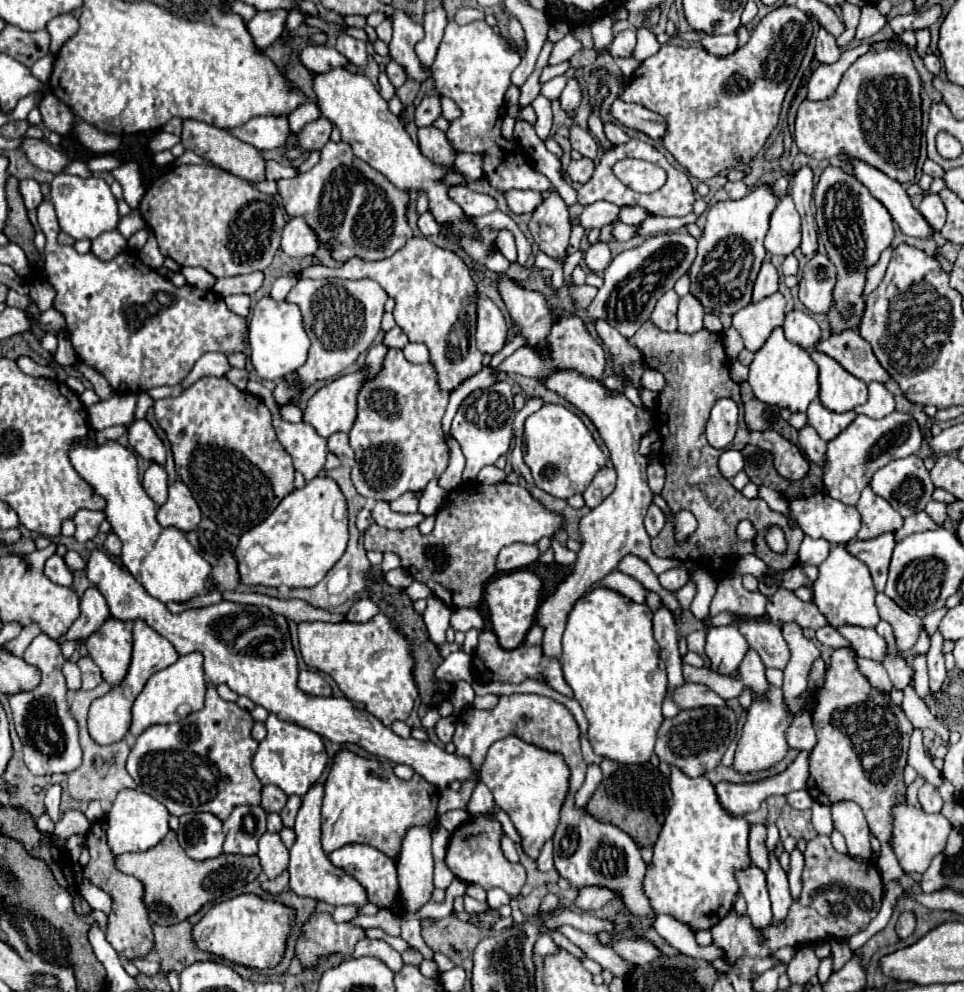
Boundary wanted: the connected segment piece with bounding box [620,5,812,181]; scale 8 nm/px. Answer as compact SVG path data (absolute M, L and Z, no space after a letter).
M780 5L756 25L750 41L740 51L728 57L716 57L696 47L684 49L672 43L662 45L656 55L642 61L642 65L634 73L632 83L624 89L620 99L646 105L650 111L660 113L668 123L666 137L662 139L664 147L676 157L682 167L690 171L690 175L706 181L724 169L748 165L764 147L768 135L778 123L784 95L792 79L796 77L810 37L812 19L792 5Z

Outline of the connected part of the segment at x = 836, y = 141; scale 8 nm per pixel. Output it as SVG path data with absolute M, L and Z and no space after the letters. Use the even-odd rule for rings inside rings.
M892 41L874 43L872 49L858 57L852 63L852 69L846 69L842 75L840 87L836 93L826 101L808 101L804 99L800 103L798 115L796 115L796 129L794 129L794 141L802 153L806 153L812 159L828 159L838 153L848 153L850 157L856 157L888 177L896 179L898 183L912 183L918 151L920 151L920 123L922 123L922 111L920 111L920 77L912 65L912 59L908 57L908 47Z

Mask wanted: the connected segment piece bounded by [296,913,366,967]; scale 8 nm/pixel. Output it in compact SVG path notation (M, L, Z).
M314 913L304 925L304 935L296 943L296 957L302 965L312 967L320 957L342 953L352 955L354 945L364 939L362 927L352 923L334 923L328 913Z

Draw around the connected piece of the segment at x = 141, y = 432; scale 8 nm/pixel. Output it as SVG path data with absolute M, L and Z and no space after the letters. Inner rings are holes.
M140 419L140 421L132 423L132 427L128 429L128 441L140 457L164 465L166 447L146 419Z

